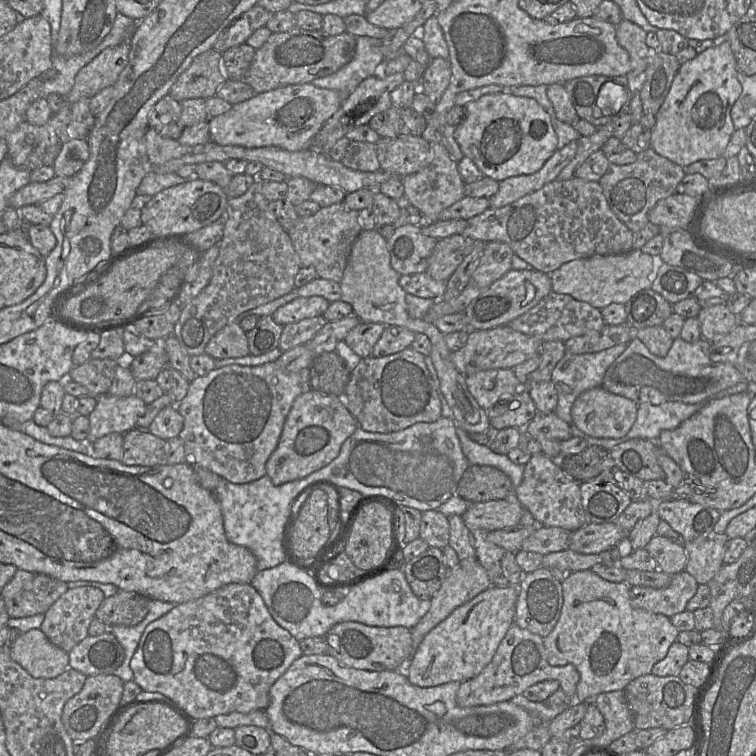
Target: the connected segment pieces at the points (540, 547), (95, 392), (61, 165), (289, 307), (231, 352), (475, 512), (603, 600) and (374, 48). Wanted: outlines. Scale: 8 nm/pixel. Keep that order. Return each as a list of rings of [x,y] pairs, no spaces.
[[[540,527],[521,545],[521,550],[536,552],[543,556],[569,549],[571,532],[560,527]]]
[[[90,359],[87,362],[73,366],[67,379],[77,382],[89,391],[89,395],[99,397],[109,393],[115,369],[119,365],[114,359]]]
[[[72,139],[66,142],[54,160],[55,176],[73,178],[90,156],[88,140]]]
[[[321,296],[298,297],[278,308],[273,314],[273,320],[286,325],[303,319],[323,316],[330,302]]]
[[[234,321],[218,331],[208,342],[205,353],[214,359],[250,355],[247,336],[239,322]]]
[[[506,499],[478,502],[470,505],[462,515],[469,530],[496,531],[520,524],[522,508]]]
[[[582,570],[570,573],[570,575],[562,582],[563,605],[558,622],[553,630],[543,638],[544,646],[547,651],[547,660],[552,666],[563,666],[573,664],[580,674],[580,681],[576,687],[576,702],[592,701],[595,696],[603,692],[611,692],[616,690],[624,690],[628,683],[632,680],[645,675],[651,674],[653,666],[662,660],[669,650],[672,643],[677,641],[678,629],[670,622],[670,618],[658,613],[651,613],[643,609],[633,607],[630,600],[630,585],[626,582],[610,582],[589,570]]]
[[[366,36],[356,37],[356,51],[353,59],[335,73],[318,78],[312,84],[334,90],[344,99],[362,81],[378,74],[379,65],[384,61],[381,41]]]

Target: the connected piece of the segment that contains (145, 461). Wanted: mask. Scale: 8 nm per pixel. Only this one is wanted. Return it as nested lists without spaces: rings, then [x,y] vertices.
[[[134,428],[123,434],[123,454],[120,461],[125,465],[135,466],[164,464],[166,442],[148,430]]]

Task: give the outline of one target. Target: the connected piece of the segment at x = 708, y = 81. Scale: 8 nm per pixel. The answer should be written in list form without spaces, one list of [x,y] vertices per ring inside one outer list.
[[[726,39],[717,41],[692,60],[680,65],[668,95],[657,113],[657,122],[651,130],[651,148],[682,167],[699,160],[722,157],[736,130],[731,118],[731,108],[742,92],[737,73],[737,61]]]

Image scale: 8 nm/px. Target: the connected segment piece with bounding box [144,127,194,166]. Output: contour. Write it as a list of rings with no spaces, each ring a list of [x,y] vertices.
[[[153,127],[147,129],[144,144],[150,166],[160,166],[194,150],[193,147],[180,144],[176,139],[161,136]]]

